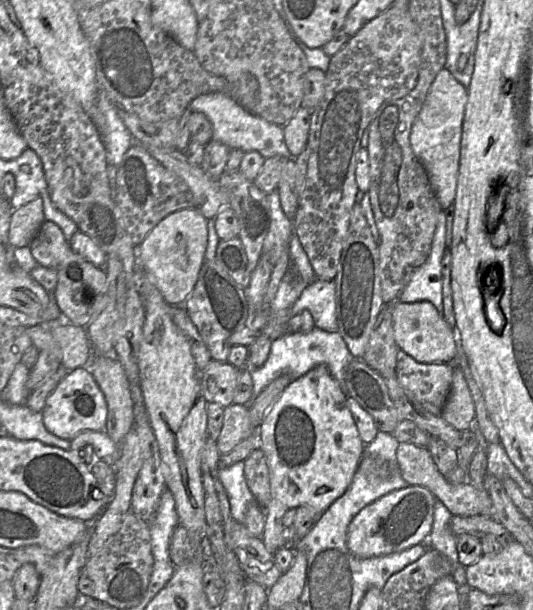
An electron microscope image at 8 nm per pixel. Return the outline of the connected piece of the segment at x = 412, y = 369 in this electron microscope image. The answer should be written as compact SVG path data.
M399 349L395 375L405 393L424 410L440 416L450 393L453 363L425 363Z

